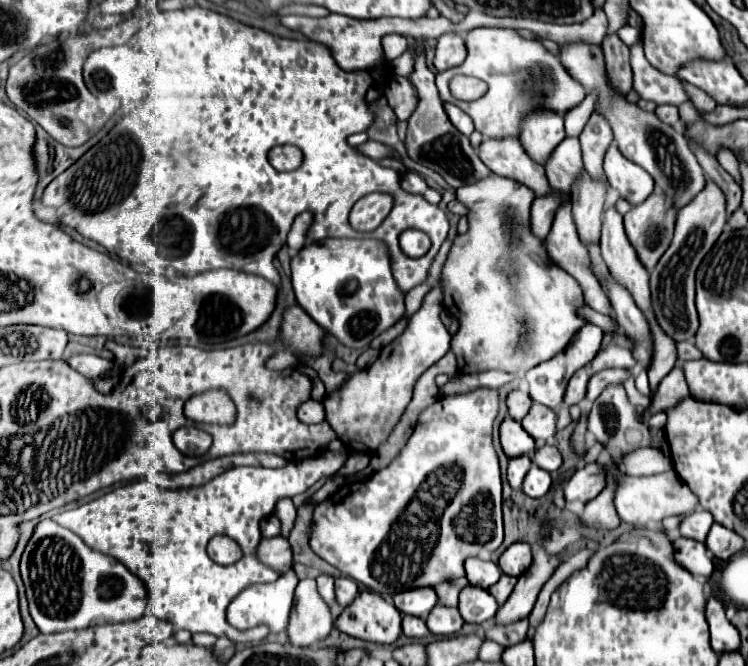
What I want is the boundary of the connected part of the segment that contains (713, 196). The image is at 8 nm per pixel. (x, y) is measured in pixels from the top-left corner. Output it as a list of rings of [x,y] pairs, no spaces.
[[[706,177],[704,189],[678,211],[674,239],[650,275],[652,309],[656,313],[660,327],[674,341],[694,339],[698,331],[698,313],[694,305],[694,275],[704,255],[712,249],[714,241],[720,237],[724,225],[726,225],[724,193],[710,177]]]

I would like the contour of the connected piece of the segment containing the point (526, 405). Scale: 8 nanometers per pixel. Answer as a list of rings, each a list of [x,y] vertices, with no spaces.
[[[512,391],[508,395],[508,413],[514,421],[522,421],[528,415],[528,409],[532,407],[532,399],[524,391]]]

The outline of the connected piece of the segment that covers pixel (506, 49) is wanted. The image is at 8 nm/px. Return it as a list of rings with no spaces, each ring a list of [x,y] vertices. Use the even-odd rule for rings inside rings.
[[[478,27],[468,31],[466,35],[468,57],[462,65],[446,69],[436,75],[436,85],[440,91],[440,99],[454,103],[464,113],[468,113],[474,121],[474,127],[484,137],[500,137],[500,135],[518,135],[520,133],[520,111],[524,107],[532,107],[532,103],[544,103],[546,107],[556,107],[556,111],[566,113],[576,107],[586,95],[580,91],[580,85],[568,75],[564,75],[564,67],[556,63],[556,57],[546,51],[538,41],[520,37],[514,29],[494,29],[494,27]],[[454,75],[472,75],[488,83],[486,95],[476,101],[460,101],[450,95],[448,81]]]

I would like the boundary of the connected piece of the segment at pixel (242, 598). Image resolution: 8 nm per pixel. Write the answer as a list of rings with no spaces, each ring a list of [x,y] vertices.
[[[290,569],[288,573],[280,575],[280,579],[276,579],[274,583],[260,583],[260,585],[250,585],[246,587],[238,597],[234,597],[234,601],[228,605],[226,609],[226,619],[232,627],[236,627],[238,631],[246,631],[258,625],[266,625],[270,629],[272,635],[282,633],[288,627],[288,615],[292,609],[292,601],[294,601],[294,589],[298,585],[298,577],[294,573],[294,569]]]

